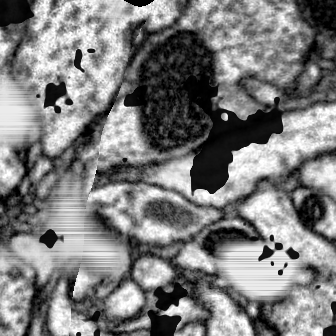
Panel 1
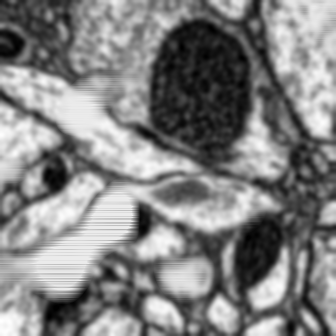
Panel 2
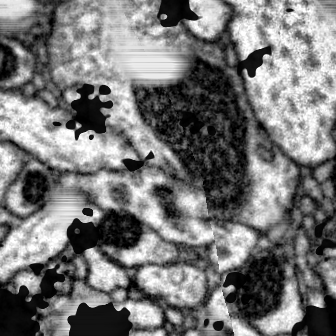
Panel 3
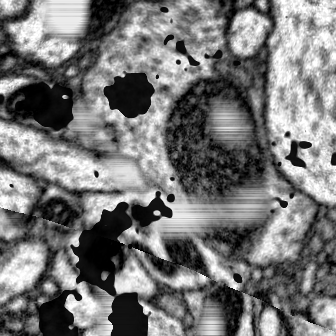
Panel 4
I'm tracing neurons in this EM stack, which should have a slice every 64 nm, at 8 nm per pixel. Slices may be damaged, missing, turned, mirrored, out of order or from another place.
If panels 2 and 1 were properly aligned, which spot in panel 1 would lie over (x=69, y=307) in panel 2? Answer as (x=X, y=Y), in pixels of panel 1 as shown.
(x=271, y=326)

